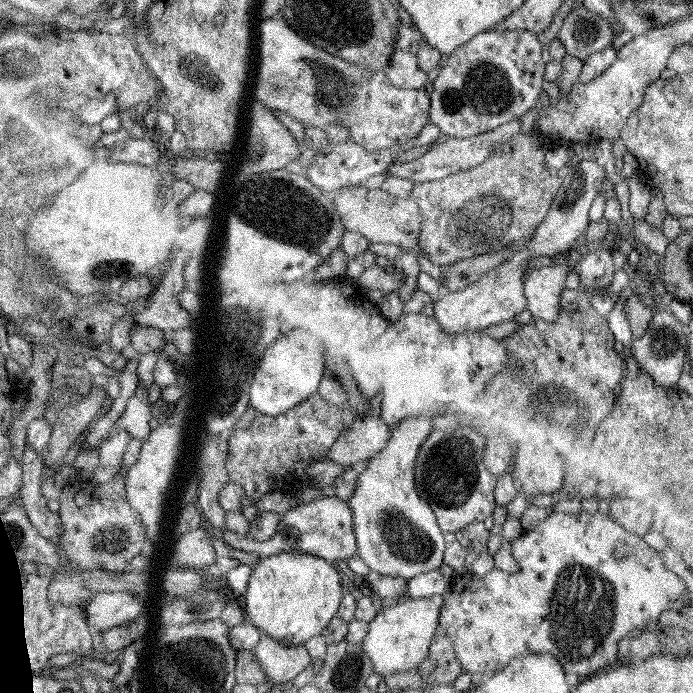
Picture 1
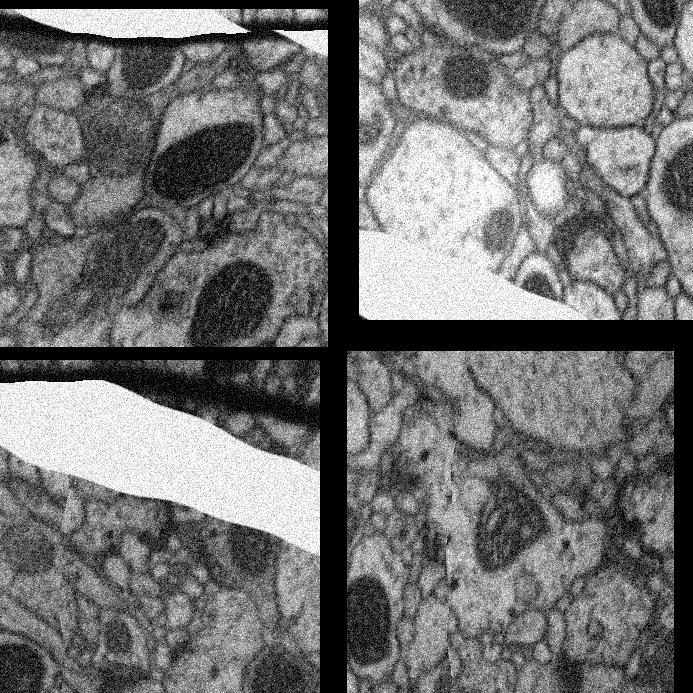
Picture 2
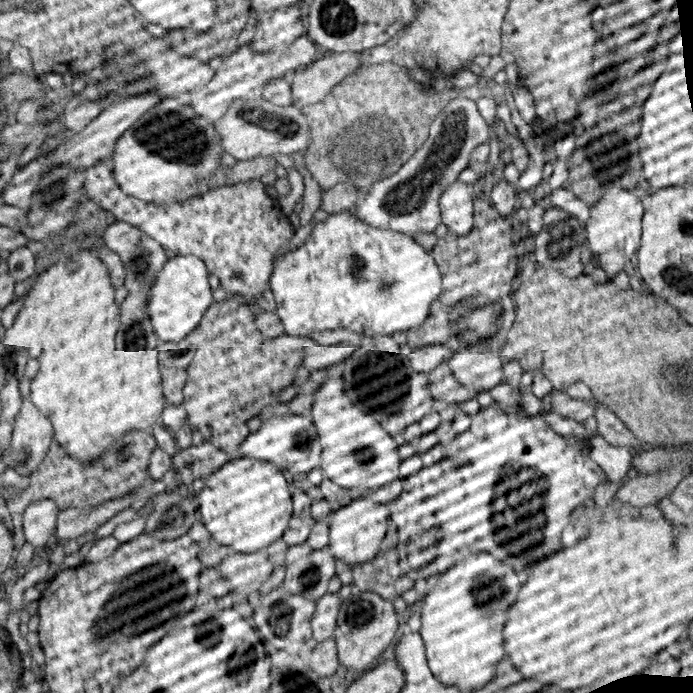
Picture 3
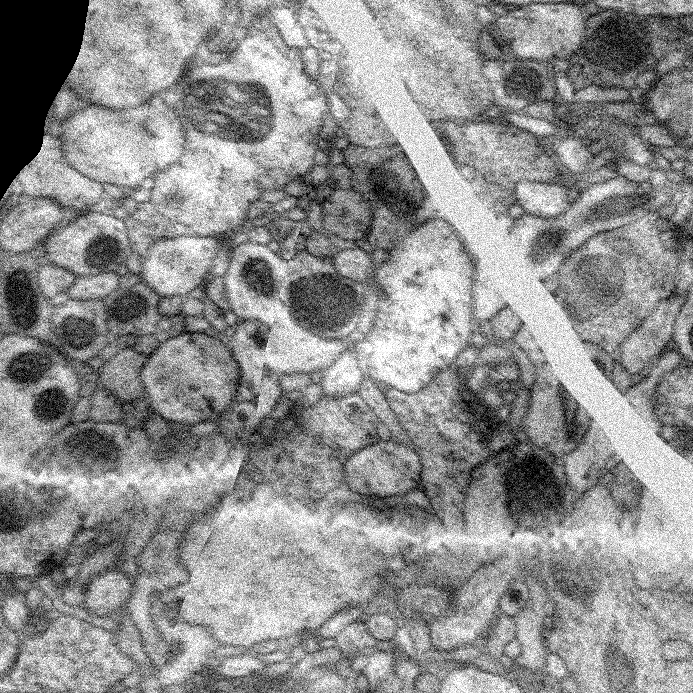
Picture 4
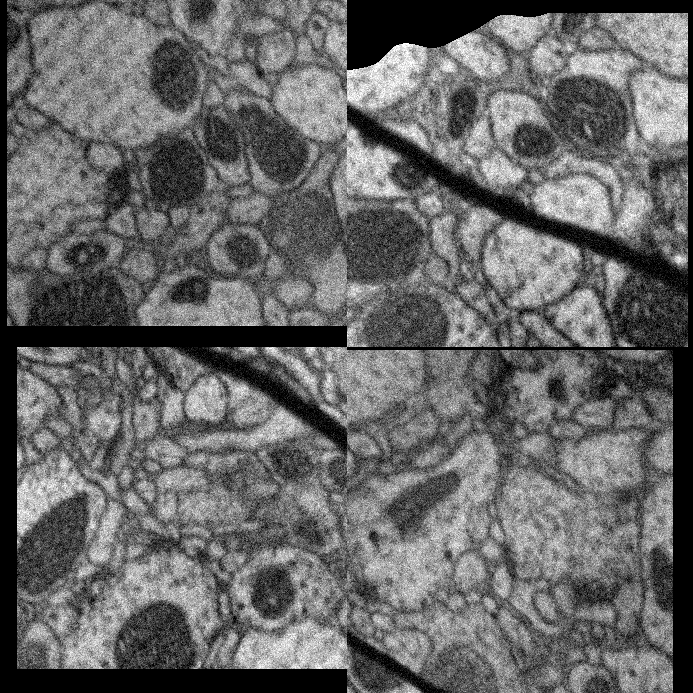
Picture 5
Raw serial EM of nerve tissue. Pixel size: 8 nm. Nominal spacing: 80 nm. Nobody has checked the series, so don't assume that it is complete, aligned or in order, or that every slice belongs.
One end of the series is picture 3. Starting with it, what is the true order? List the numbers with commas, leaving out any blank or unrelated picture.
3, 4, 1, 2, 5

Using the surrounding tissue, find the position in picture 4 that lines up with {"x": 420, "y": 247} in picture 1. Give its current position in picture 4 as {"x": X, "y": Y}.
{"x": 532, "y": 351}

